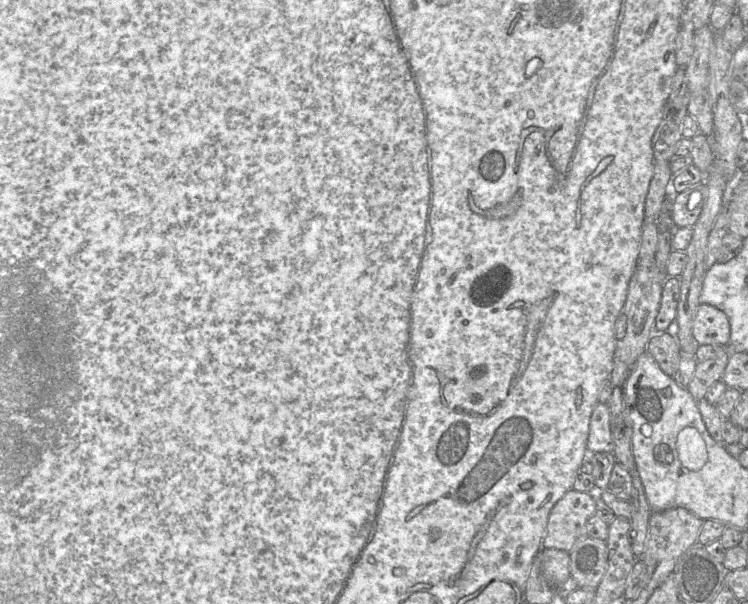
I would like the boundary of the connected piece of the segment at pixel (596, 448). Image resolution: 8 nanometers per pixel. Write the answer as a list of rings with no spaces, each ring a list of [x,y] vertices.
[[[597,403],[588,425],[587,449],[595,452],[614,452],[614,441],[610,429],[610,412],[607,404]]]

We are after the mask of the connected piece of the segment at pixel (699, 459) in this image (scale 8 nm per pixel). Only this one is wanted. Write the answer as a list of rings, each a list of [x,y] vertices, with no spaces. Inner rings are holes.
[[[692,427],[682,429],[677,436],[677,451],[681,464],[688,470],[700,470],[708,460],[705,442]]]

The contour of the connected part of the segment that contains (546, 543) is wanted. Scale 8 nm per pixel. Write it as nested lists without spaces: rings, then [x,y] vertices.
[[[573,489],[566,492],[549,513],[542,547],[570,552],[574,543],[587,535],[587,521],[599,505],[597,494]]]

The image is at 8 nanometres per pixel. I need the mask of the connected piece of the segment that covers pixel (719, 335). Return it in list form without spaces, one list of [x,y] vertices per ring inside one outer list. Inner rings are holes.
[[[712,305],[698,306],[692,333],[699,345],[727,346],[730,343],[729,320],[723,311]]]

